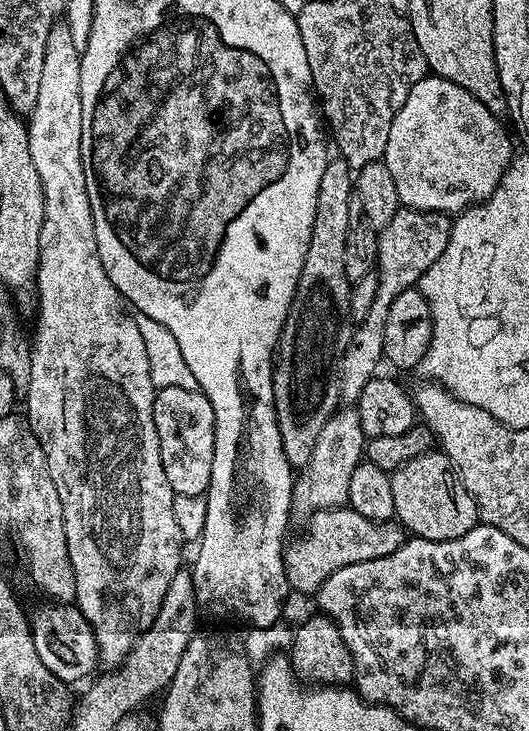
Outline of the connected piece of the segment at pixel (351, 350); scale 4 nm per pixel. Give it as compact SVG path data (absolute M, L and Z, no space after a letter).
M401 207L386 227L378 232L376 238L376 267L374 269L378 278L378 291L374 293L374 302L370 302L370 310L367 311L366 318L362 318L362 322L353 327L352 337L346 346L344 357L340 359L340 398L345 405L355 405L357 398L362 394L362 389L366 386L366 382L370 382L381 371L380 364L382 365L382 361L384 360L384 327L386 326L386 314L390 314L390 302L394 302L394 298L398 298L398 294L402 294L402 290L415 288L419 285L422 274L426 274L426 270L430 270L430 266L434 266L434 262L438 262L438 258L442 258L442 250L446 250L446 242L450 238L451 233L451 219L445 213L415 212L411 208L405 207Z

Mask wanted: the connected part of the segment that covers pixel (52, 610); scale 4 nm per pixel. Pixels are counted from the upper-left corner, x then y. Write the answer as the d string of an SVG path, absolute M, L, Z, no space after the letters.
M44 602L36 613L31 613L30 623L34 650L38 650L38 658L42 658L50 674L72 686L75 685L75 680L87 681L97 671L95 668L100 664L100 651L96 645L94 630L79 608L68 602Z

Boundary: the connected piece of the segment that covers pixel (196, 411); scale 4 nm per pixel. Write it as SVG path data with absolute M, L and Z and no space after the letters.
M170 386L157 391L154 398L154 430L158 430L158 446L162 454L162 470L166 470L166 482L170 482L177 496L204 496L210 486L210 474L214 466L214 408L210 406L210 398L206 398L199 390L186 390L182 386Z

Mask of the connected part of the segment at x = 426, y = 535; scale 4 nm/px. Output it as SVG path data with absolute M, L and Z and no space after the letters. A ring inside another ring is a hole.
M439 450L423 452L391 473L394 490L395 519L413 537L422 540L453 540L462 538L476 527L478 517L474 498L460 481L450 458Z

